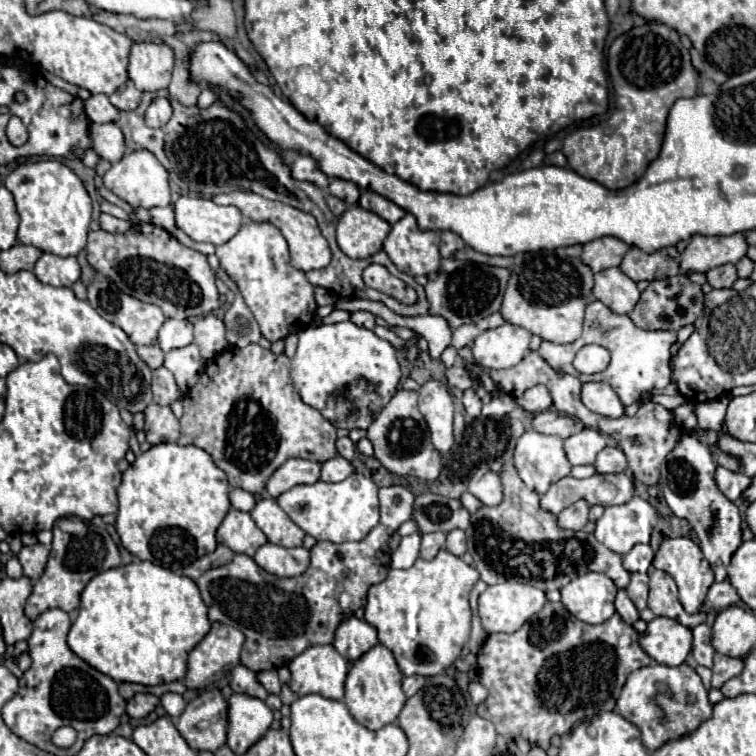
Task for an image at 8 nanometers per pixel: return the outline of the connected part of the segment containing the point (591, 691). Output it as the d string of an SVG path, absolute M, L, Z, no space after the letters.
M546 603L542 611L530 617L516 633L488 635L478 653L480 683L488 689L488 697L478 705L478 715L492 721L496 731L512 739L516 735L528 739L532 745L548 749L552 735L564 735L574 723L590 719L602 711L614 711L616 699L634 669L650 665L650 657L638 645L638 631L628 625L618 613L600 625L578 621L562 603Z

